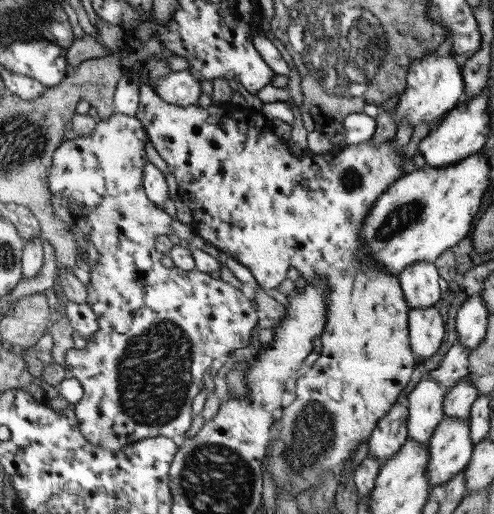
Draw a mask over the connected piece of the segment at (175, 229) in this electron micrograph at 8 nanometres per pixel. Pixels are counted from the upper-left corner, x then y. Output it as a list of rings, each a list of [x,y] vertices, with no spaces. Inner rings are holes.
[[[119,113],[112,114],[109,118],[104,118],[96,123],[93,132],[86,135],[85,138],[74,138],[71,140],[61,140],[59,146],[54,150],[50,167],[48,170],[47,180],[49,192],[51,193],[51,208],[63,222],[68,225],[71,232],[81,232],[83,237],[93,246],[99,253],[99,258],[91,268],[89,268],[89,282],[86,285],[87,302],[86,304],[91,308],[95,319],[97,320],[97,327],[99,330],[95,332],[94,338],[89,338],[89,342],[86,342],[85,348],[81,350],[71,350],[65,353],[65,367],[70,376],[77,380],[82,388],[81,398],[74,404],[73,410],[76,419],[78,420],[78,430],[81,432],[81,436],[95,448],[103,448],[113,452],[119,448],[125,448],[137,442],[137,440],[154,438],[157,436],[166,437],[171,440],[181,440],[183,435],[189,430],[189,424],[191,424],[191,400],[196,394],[202,390],[203,382],[201,376],[210,366],[212,360],[221,360],[223,363],[227,362],[232,356],[234,350],[239,348],[245,348],[251,343],[251,329],[257,325],[257,314],[249,300],[248,291],[256,289],[258,284],[254,281],[252,274],[248,271],[248,268],[241,266],[234,258],[231,258],[228,254],[217,250],[212,244],[205,242],[198,234],[192,231],[190,225],[186,225],[177,221],[175,217],[171,217],[160,209],[155,207],[154,204],[146,197],[144,186],[142,185],[142,168],[145,164],[146,156],[144,151],[145,133],[143,131],[142,124],[135,118],[135,116],[127,116]],[[174,234],[178,239],[186,240],[187,244],[190,244],[191,249],[199,248],[203,252],[207,252],[219,261],[220,264],[225,266],[234,274],[235,278],[239,280],[244,289],[237,289],[225,283],[221,279],[215,279],[209,276],[209,273],[203,273],[197,270],[186,271],[183,269],[168,269],[159,263],[160,253],[156,251],[154,247],[154,240],[156,236]]]

